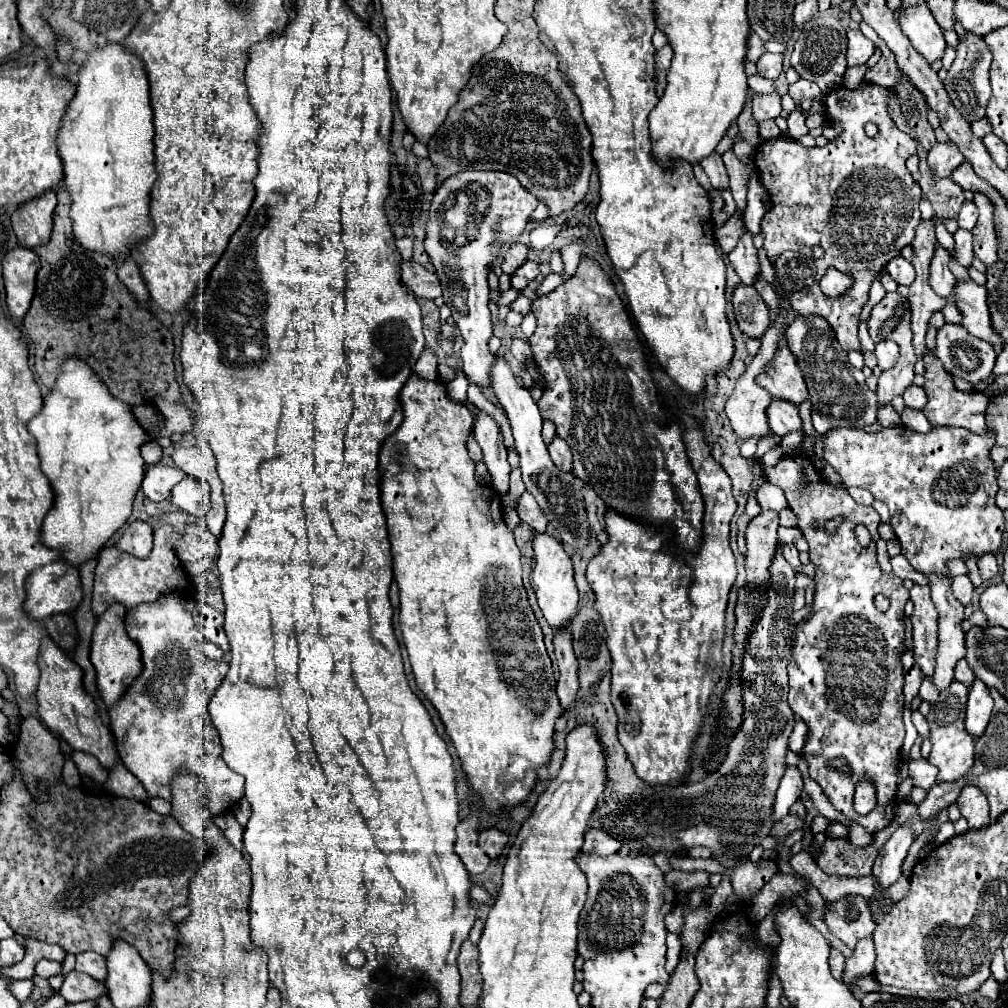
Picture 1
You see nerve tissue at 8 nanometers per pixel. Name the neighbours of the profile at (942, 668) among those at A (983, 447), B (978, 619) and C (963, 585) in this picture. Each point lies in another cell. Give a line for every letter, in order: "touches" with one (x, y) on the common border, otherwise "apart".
A: touches (937, 572)
B: touches (961, 626)
C: touches (954, 594)

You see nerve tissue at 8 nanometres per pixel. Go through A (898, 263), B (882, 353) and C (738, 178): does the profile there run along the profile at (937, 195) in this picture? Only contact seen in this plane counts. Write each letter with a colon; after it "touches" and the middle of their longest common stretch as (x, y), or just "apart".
A: apart
B: apart
C: apart

